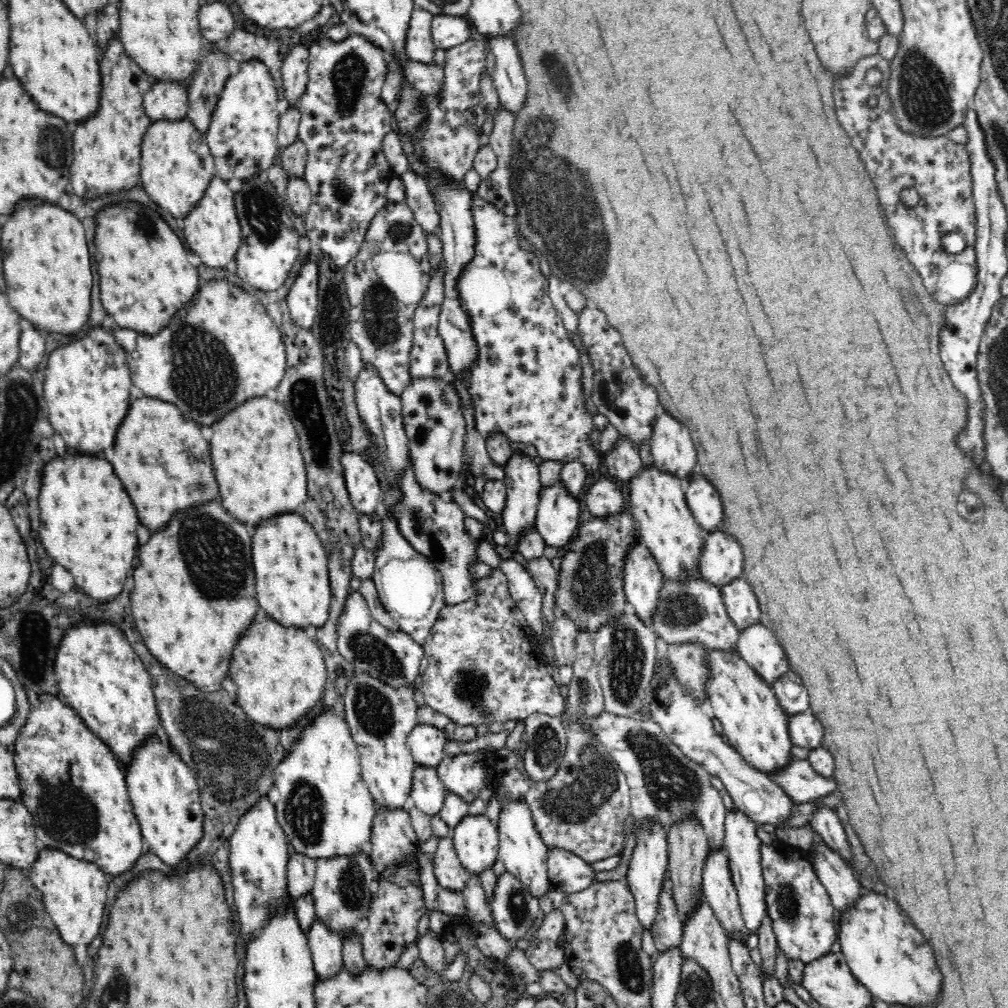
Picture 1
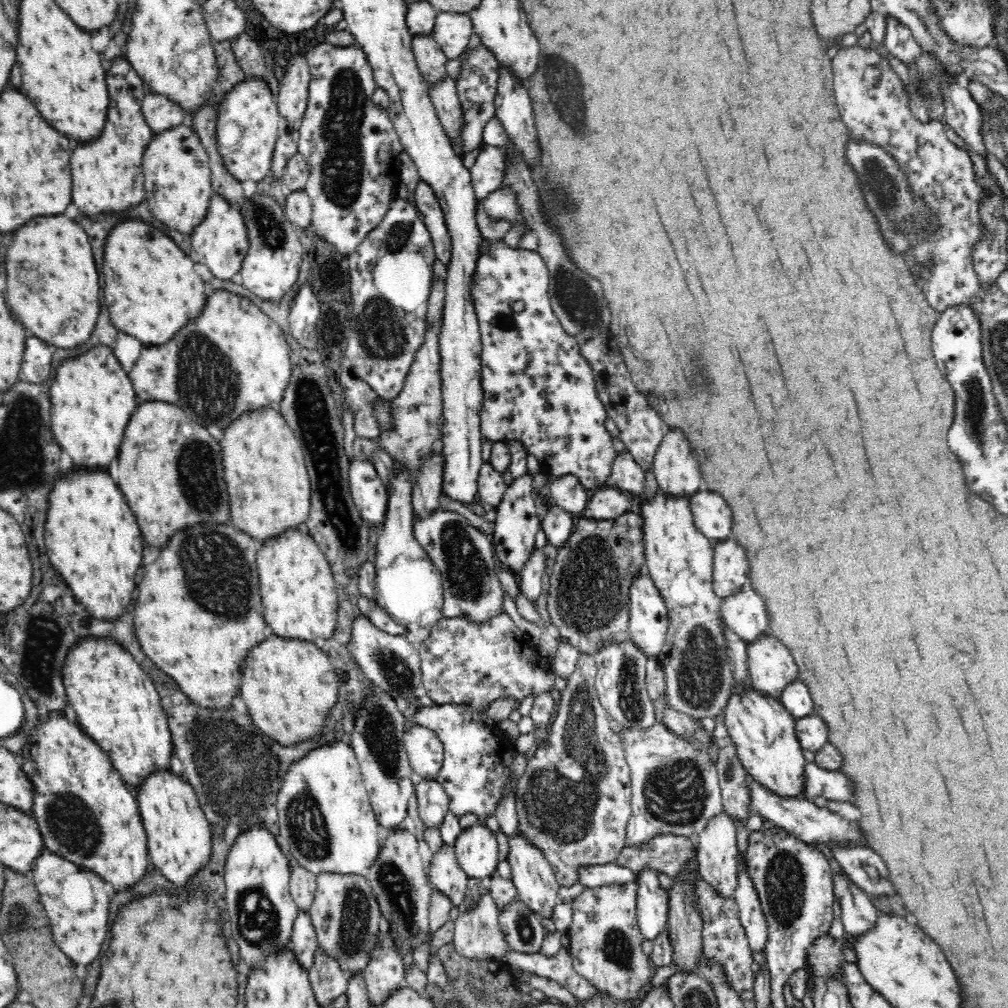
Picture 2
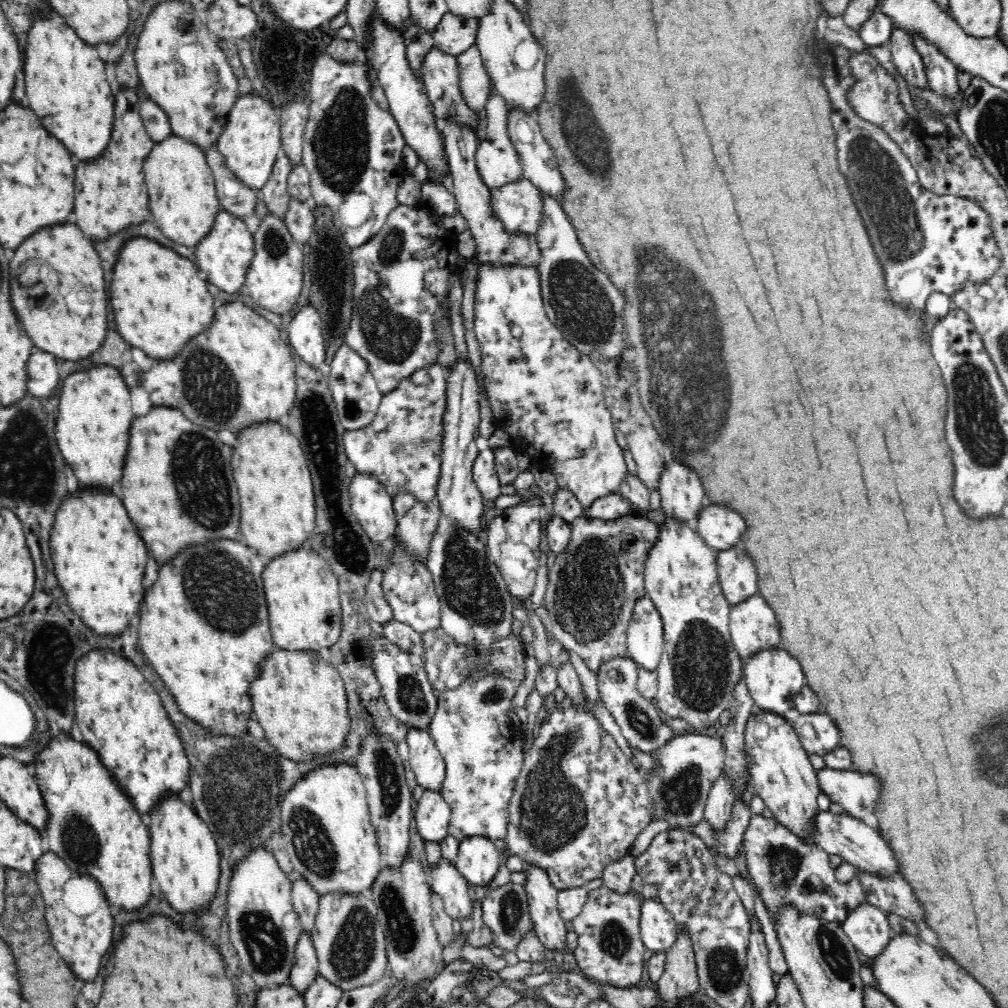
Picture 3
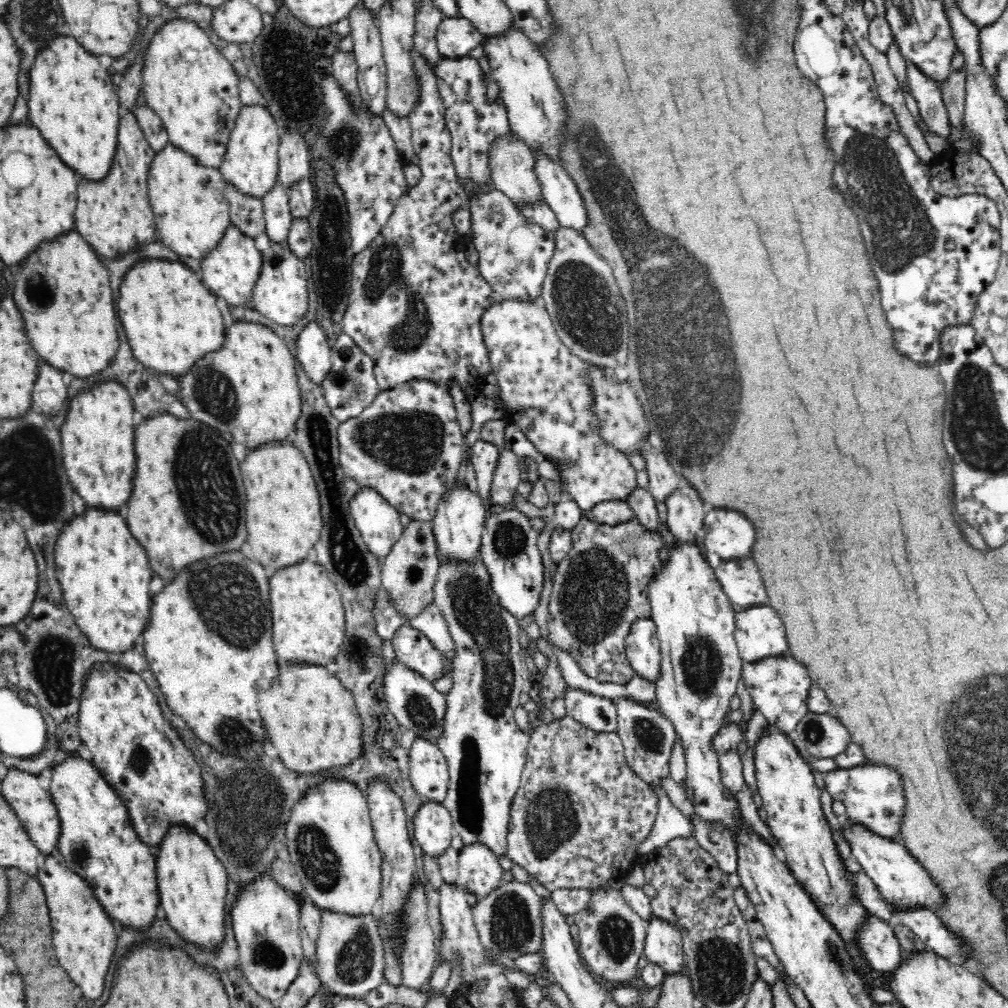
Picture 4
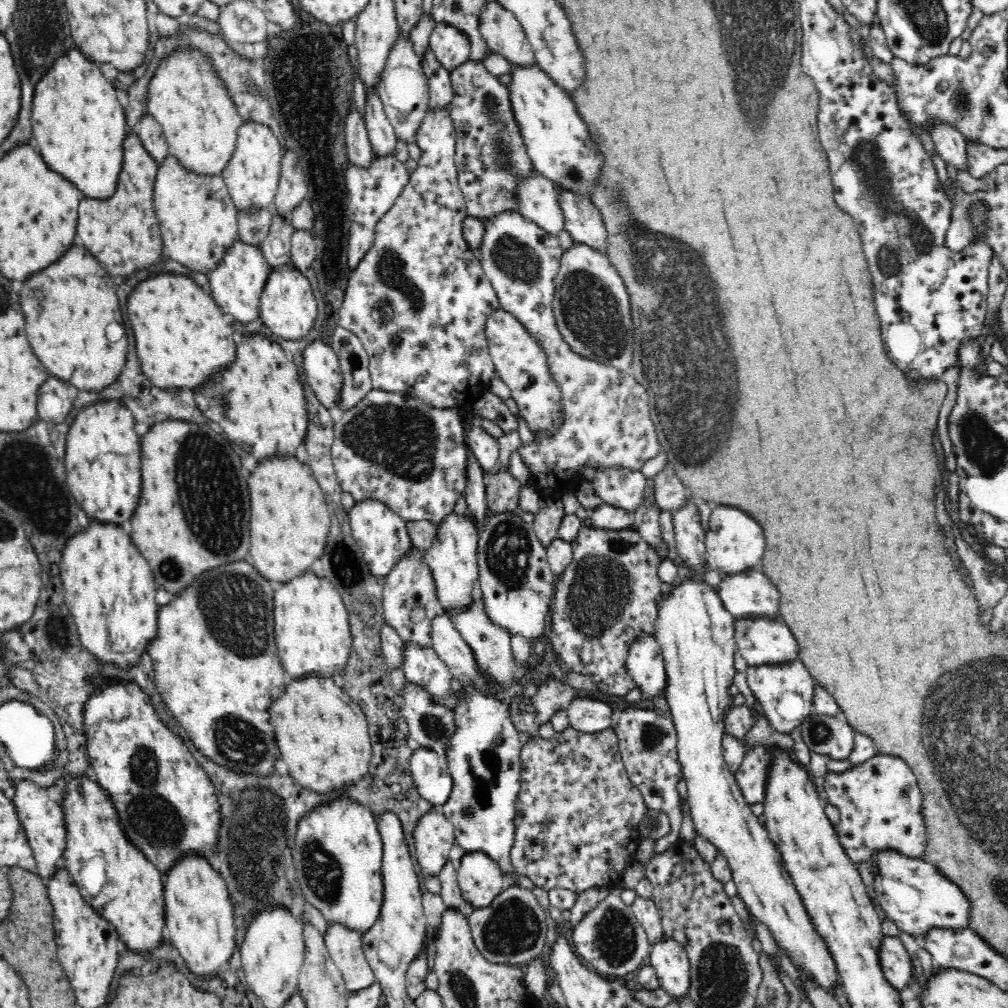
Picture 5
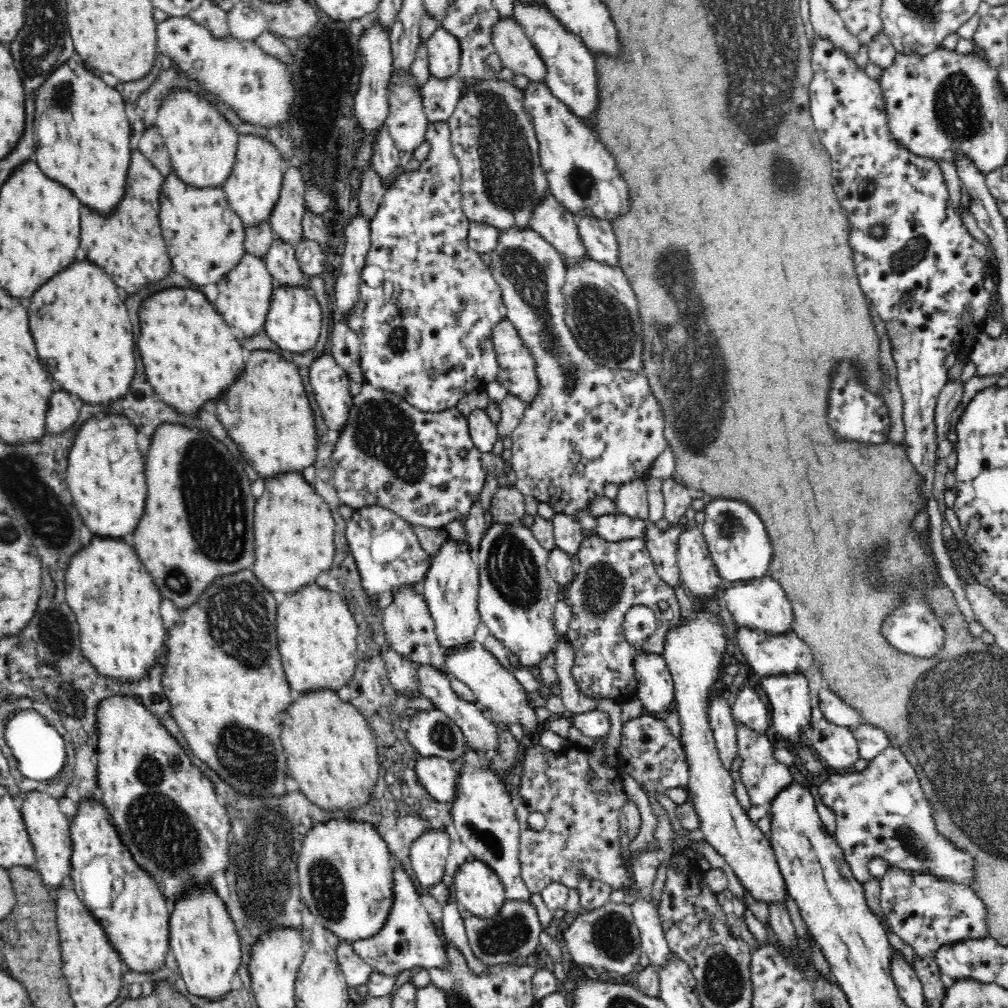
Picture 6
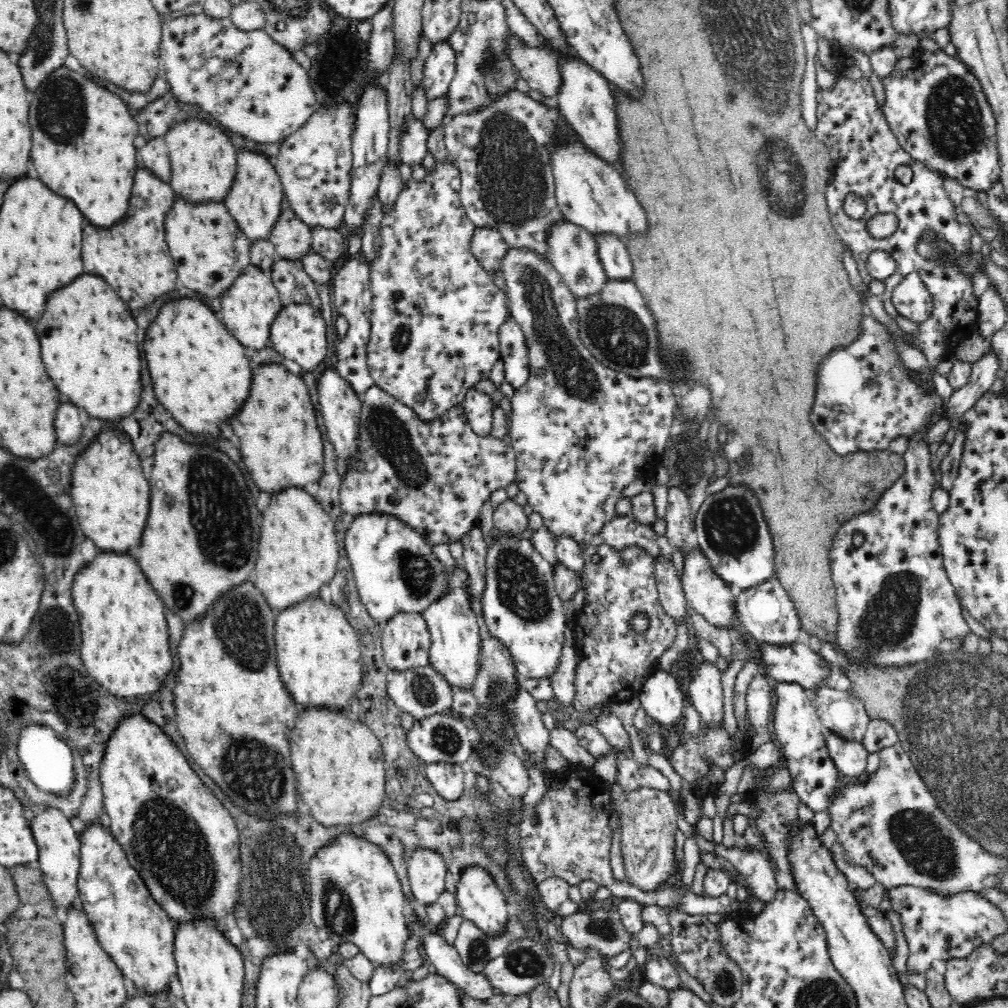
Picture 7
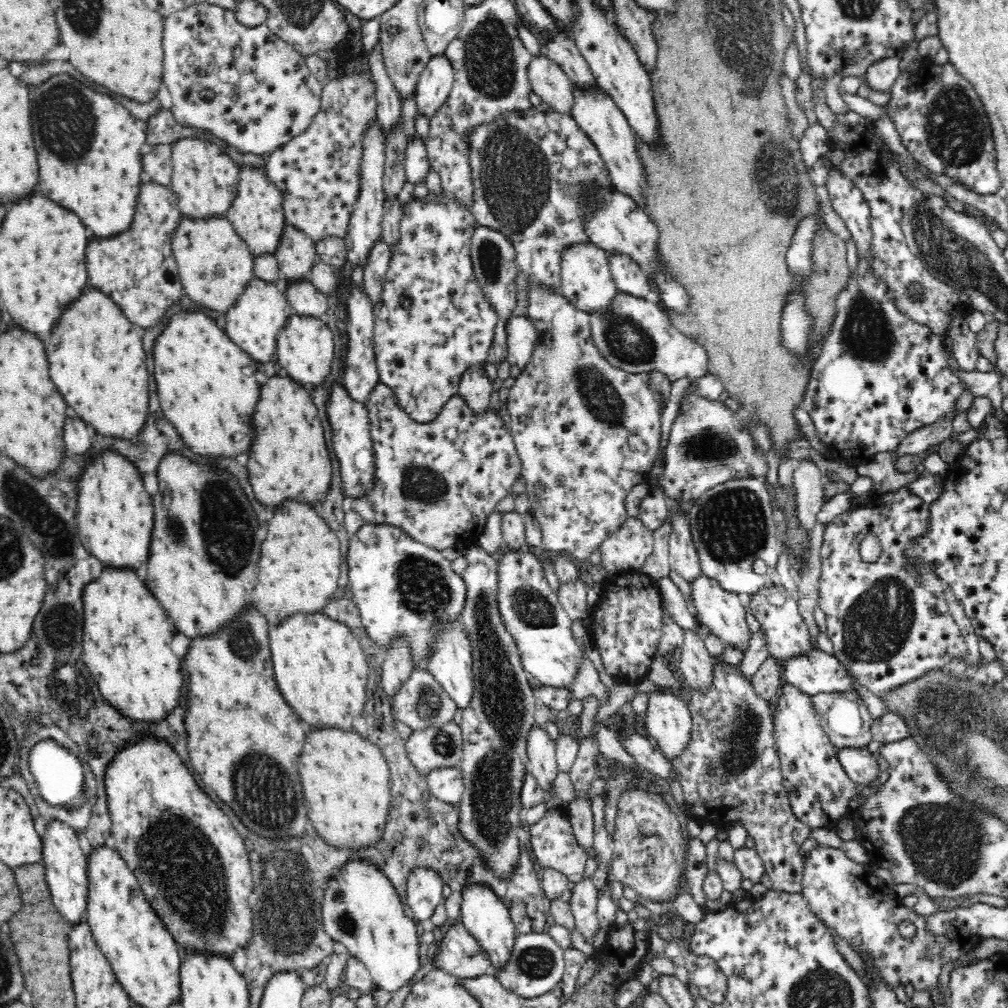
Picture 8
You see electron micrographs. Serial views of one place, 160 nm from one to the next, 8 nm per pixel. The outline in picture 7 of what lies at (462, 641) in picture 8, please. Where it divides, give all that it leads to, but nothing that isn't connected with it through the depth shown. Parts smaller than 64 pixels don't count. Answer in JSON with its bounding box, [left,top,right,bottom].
[423,568,481,690]

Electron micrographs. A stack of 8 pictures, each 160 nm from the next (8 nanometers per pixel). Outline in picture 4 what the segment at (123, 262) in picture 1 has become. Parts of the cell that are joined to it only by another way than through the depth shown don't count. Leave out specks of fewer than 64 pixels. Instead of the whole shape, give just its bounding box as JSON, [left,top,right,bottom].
[118,260,227,378]

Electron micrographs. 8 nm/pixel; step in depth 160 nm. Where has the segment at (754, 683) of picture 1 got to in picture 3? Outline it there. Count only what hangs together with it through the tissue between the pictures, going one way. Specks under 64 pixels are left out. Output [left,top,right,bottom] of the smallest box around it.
[745,709,819,844]

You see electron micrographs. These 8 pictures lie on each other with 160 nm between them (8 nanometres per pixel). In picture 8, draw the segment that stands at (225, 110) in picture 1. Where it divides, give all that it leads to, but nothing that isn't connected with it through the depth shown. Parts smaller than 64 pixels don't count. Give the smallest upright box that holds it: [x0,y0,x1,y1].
[226,166,288,257]

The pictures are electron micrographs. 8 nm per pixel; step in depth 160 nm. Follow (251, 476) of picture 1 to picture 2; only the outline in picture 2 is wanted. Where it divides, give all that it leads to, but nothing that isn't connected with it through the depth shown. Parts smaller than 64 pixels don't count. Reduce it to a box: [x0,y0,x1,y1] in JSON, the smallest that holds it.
[224,412,311,543]

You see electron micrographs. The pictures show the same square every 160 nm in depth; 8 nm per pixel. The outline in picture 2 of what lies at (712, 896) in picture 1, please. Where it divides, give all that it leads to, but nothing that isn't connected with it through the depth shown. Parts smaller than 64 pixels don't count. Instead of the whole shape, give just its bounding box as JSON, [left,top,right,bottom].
[698,812,738,895]

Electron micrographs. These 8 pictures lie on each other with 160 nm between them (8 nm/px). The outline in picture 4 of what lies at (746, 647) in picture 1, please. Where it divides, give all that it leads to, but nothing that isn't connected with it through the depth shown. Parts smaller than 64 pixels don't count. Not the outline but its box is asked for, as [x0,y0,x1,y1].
[741,655,810,735]

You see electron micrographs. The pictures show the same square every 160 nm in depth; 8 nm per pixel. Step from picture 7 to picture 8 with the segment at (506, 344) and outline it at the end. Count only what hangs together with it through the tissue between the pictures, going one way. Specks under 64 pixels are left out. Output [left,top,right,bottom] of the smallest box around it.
[506,315,539,378]

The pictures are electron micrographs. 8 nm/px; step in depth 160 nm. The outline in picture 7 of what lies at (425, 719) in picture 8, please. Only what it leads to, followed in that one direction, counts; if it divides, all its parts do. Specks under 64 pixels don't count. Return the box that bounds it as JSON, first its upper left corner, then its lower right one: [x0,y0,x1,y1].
[387,665,453,720]

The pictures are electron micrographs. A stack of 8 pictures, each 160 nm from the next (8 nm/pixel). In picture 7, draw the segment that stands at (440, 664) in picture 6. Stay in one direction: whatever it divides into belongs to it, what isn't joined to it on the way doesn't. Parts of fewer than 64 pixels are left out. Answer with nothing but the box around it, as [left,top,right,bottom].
[383,614,430,671]

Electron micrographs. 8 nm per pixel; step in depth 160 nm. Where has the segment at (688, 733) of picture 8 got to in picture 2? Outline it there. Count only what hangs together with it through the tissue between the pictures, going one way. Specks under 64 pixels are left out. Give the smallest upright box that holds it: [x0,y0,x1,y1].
[629,572,669,658]

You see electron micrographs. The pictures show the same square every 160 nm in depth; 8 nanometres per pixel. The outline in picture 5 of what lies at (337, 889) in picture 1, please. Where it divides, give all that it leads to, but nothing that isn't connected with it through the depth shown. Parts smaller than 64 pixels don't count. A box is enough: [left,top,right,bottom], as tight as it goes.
[324,923,376,992]

